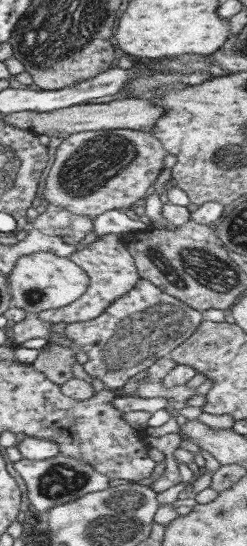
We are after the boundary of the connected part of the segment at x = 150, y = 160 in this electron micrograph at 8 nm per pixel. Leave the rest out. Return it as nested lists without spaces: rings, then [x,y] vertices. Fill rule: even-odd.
[[[106,129],[106,130],[88,130],[78,133],[73,133],[65,137],[65,139],[60,139],[60,145],[55,149],[53,155],[54,162],[52,167],[48,170],[48,180],[46,181],[46,189],[44,189],[44,202],[48,204],[56,204],[58,206],[64,207],[64,209],[76,213],[78,215],[86,215],[96,217],[102,213],[106,213],[108,210],[122,210],[127,207],[136,206],[136,201],[146,197],[148,189],[154,185],[157,180],[158,175],[165,167],[164,157],[168,155],[166,148],[162,145],[162,142],[158,138],[154,137],[152,133],[146,133],[138,131],[136,129]]]

